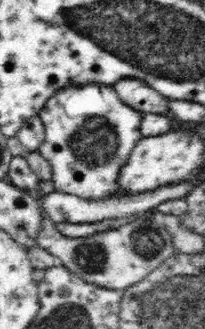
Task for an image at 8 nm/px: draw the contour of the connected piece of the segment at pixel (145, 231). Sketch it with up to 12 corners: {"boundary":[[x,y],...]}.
{"boundary":[[41,199],[36,246],[83,281],[125,290],[173,255],[171,235],[150,218],[88,238],[60,234]]}

